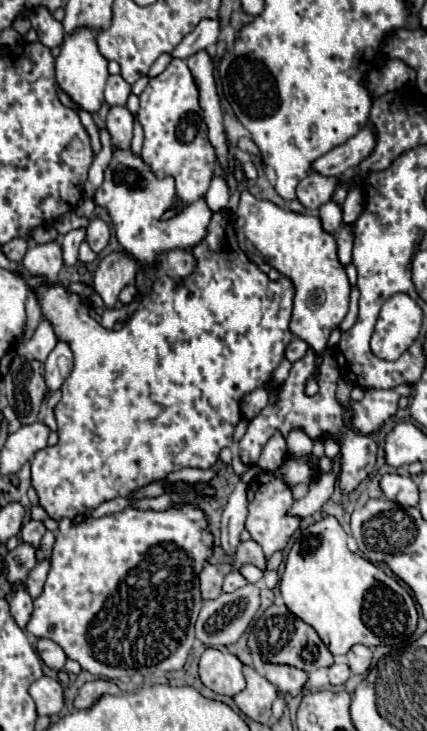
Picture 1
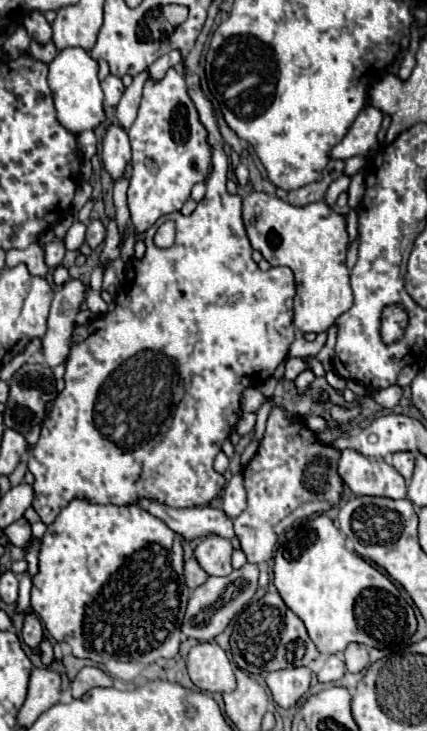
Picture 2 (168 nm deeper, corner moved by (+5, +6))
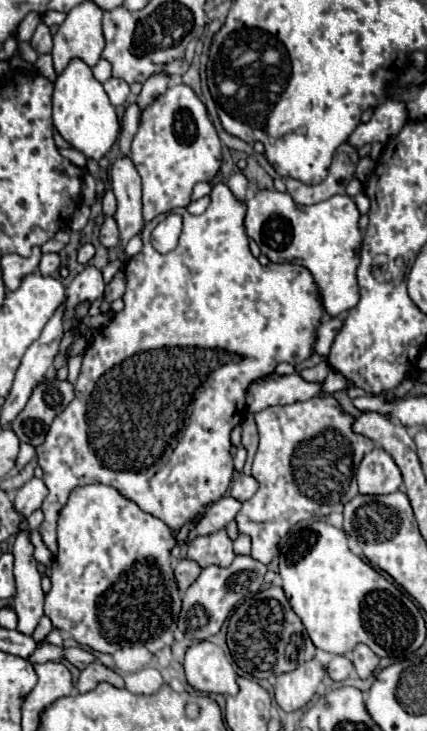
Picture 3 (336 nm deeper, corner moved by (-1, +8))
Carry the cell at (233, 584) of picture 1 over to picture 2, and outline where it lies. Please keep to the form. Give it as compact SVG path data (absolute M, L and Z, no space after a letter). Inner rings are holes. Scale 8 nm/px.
M208 536L194 548L194 558L198 560L200 568L210 576L224 576L232 572L230 564L232 544L220 536Z

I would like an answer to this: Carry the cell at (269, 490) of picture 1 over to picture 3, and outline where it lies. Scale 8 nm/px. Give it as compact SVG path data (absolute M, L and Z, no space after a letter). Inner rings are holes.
M314 396L306 402L288 406L270 406L254 414L260 446L254 456L252 476L258 480L258 492L242 504L236 516L240 534L252 538L252 558L262 564L278 554L278 542L286 532L310 518L342 512L344 504L358 494L356 468L374 442L352 432L352 416L344 414L340 404L328 396Z

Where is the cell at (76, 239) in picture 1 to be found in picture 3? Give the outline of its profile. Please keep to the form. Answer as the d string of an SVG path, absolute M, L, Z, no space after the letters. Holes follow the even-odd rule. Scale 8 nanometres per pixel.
M44 254L40 260L40 274L42 276L52 276L60 268L60 256L58 254Z

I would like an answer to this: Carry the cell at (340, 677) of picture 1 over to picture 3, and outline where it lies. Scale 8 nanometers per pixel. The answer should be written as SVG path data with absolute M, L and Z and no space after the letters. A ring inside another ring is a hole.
M334 656L332 662L326 666L328 676L332 680L344 680L344 678L348 678L350 672L352 672L352 668L354 666L352 666L352 662L350 662L348 656Z

